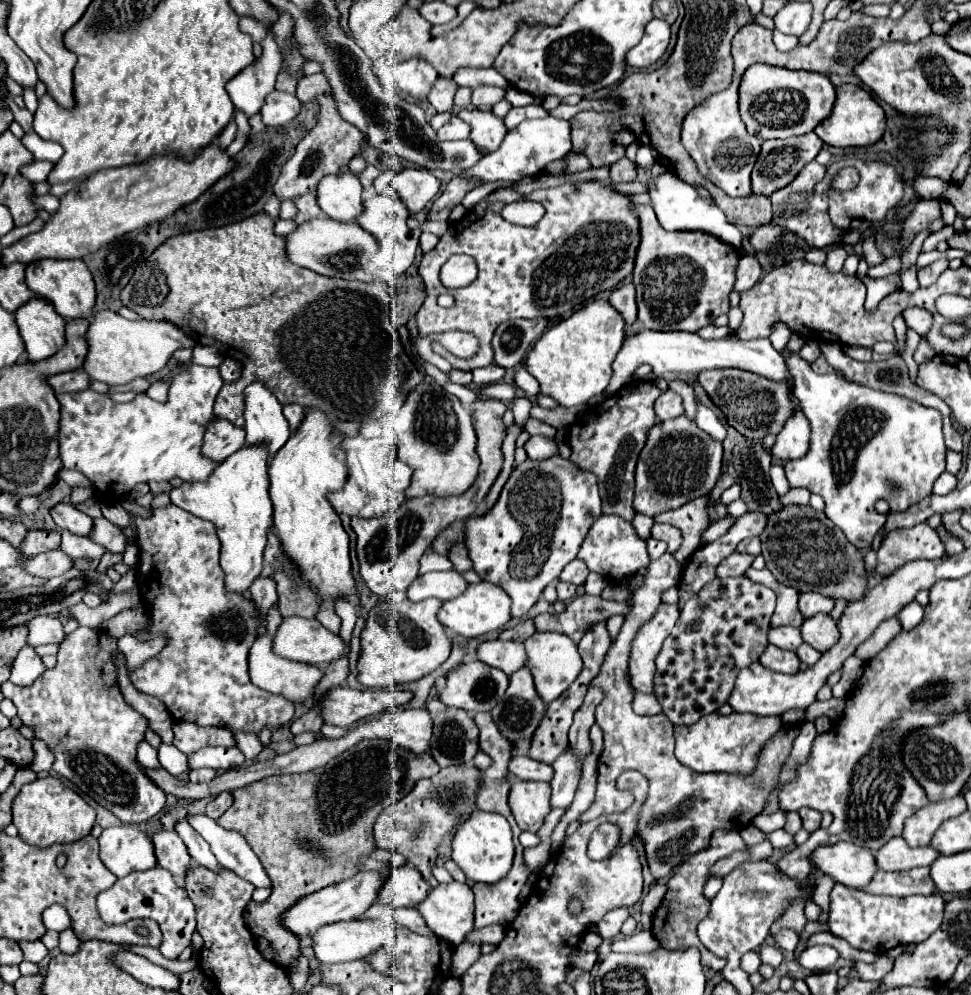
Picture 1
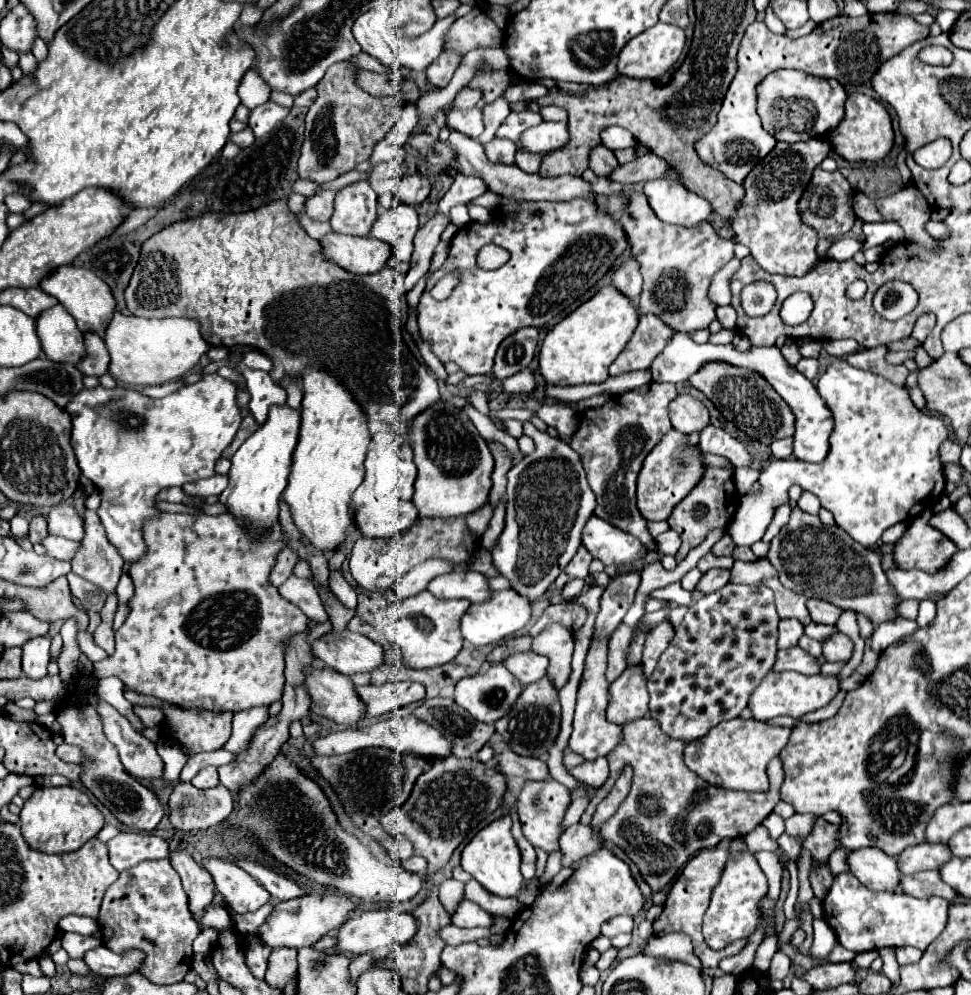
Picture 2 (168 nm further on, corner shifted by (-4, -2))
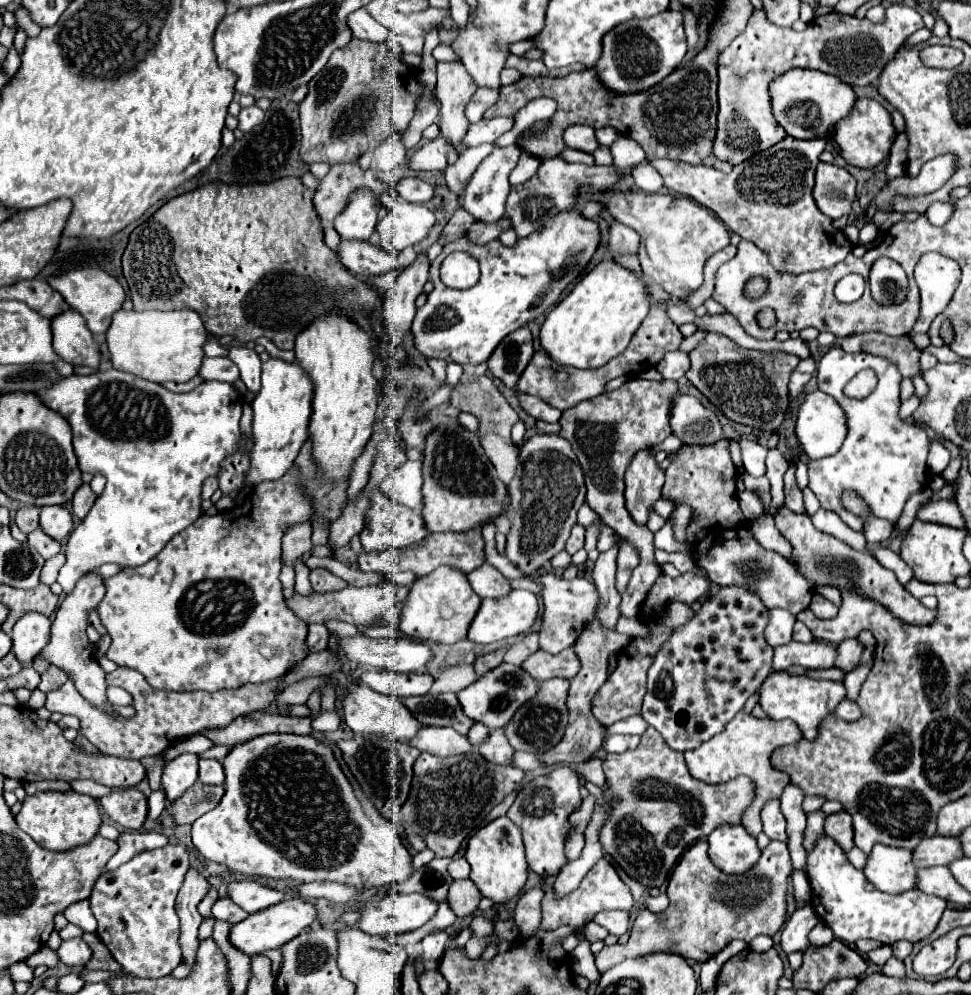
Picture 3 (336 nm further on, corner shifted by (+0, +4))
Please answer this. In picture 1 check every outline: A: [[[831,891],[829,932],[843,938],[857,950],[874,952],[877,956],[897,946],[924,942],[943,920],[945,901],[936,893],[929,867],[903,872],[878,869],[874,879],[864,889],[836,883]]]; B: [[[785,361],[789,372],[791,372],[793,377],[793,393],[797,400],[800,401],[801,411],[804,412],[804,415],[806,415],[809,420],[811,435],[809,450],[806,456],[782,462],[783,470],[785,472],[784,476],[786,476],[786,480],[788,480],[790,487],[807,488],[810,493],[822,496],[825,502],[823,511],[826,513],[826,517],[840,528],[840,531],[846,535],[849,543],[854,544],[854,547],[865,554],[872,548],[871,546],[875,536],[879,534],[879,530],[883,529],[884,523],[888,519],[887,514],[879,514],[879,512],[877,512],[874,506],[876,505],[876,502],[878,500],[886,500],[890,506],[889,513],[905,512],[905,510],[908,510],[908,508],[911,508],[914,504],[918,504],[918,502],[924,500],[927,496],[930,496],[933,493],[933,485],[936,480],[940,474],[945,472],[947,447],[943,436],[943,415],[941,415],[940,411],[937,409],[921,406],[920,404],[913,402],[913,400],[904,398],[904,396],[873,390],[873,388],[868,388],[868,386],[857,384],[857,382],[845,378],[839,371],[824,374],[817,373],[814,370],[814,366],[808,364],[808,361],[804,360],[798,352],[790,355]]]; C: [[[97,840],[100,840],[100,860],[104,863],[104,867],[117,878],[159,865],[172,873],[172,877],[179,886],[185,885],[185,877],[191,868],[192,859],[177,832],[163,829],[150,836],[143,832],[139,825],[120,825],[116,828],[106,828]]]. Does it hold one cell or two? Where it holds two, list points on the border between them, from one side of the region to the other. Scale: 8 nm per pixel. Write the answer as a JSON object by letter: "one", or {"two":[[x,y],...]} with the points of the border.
{"A":{"two":[[862,889],[871,893],[894,896],[930,894],[935,892]]},"B":"one","C":{"two":[[151,836],[154,850],[157,864]]}}

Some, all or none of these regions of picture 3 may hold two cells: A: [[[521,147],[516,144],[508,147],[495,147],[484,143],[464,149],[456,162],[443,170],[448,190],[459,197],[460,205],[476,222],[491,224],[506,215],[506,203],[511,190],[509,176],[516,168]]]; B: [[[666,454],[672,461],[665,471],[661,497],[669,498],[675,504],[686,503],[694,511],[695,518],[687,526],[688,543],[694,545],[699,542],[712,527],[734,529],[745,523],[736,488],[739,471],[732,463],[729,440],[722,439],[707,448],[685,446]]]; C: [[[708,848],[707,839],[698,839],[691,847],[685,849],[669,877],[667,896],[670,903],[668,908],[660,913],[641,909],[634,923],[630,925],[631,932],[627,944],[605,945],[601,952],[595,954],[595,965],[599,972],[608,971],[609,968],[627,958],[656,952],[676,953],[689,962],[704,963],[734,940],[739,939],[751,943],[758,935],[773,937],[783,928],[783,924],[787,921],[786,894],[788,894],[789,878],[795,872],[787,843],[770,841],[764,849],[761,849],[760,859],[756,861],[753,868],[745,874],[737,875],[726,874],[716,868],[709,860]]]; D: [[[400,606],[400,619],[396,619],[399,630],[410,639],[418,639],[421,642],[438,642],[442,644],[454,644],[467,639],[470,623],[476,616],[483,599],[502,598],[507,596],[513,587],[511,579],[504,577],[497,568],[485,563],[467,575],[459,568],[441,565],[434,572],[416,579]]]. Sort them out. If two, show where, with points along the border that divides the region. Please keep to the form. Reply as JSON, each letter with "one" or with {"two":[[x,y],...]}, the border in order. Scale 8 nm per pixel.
{"A":{"two":[[494,146],[477,166],[460,197]]},"B":"one","C":"one","D":{"two":[[467,575],[466,577],[471,587],[483,598]]}}

